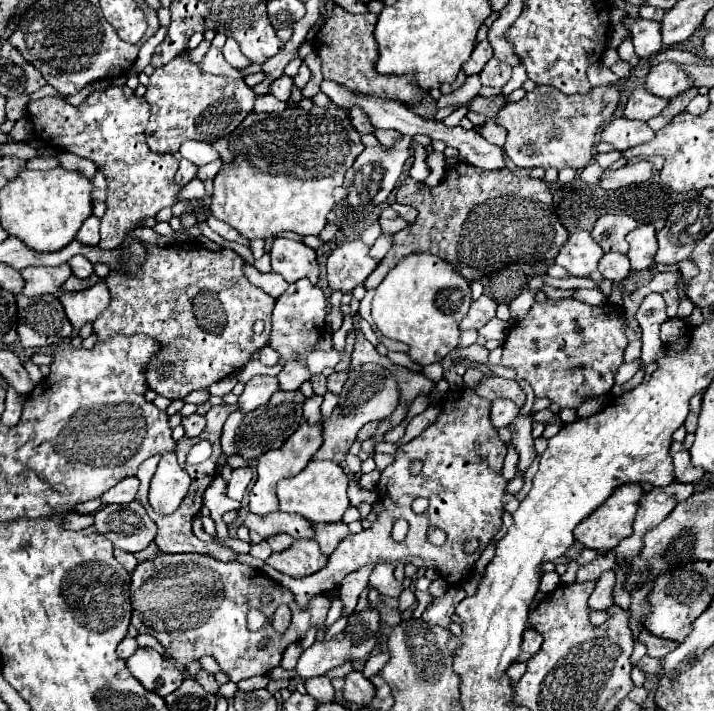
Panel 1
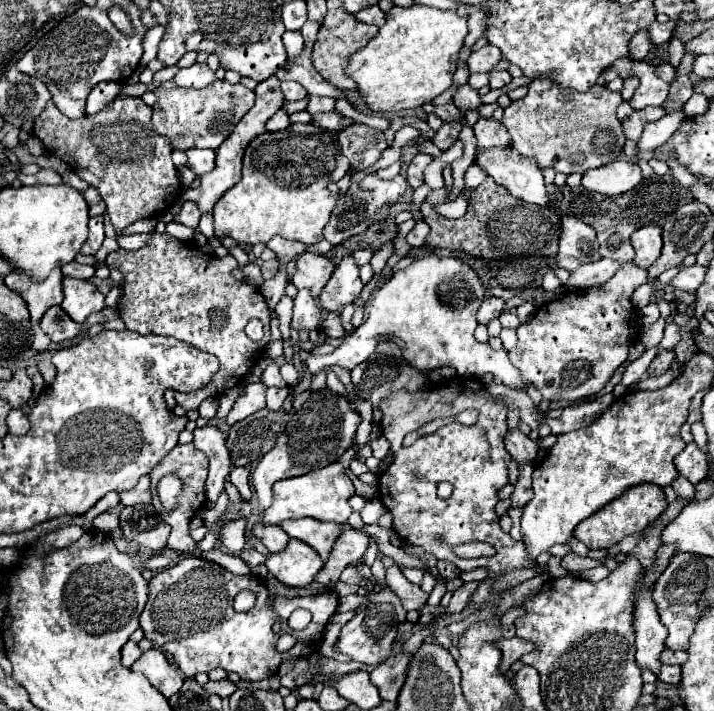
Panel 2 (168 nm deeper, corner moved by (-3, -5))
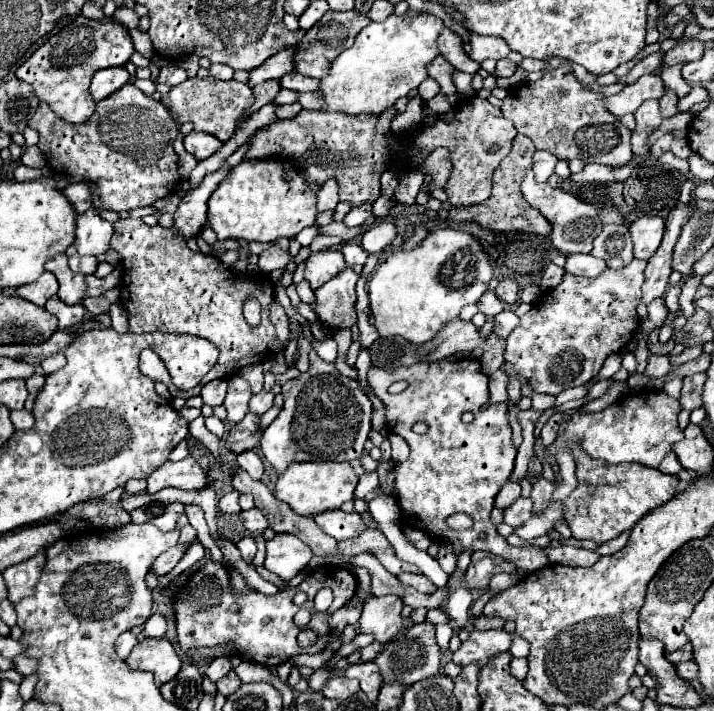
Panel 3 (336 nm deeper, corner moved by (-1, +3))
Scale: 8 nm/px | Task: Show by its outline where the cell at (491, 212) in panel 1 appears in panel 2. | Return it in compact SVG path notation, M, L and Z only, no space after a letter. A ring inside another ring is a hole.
M490 176L470 192L468 210L458 220L448 220L434 210L434 204L424 202L420 214L430 226L430 234L422 248L412 248L406 256L420 258L426 252L436 248L448 248L466 252L474 258L484 260L502 260L508 256L556 256L558 238L560 238L560 216L536 204L526 204L520 198L514 198L506 188L496 184Z

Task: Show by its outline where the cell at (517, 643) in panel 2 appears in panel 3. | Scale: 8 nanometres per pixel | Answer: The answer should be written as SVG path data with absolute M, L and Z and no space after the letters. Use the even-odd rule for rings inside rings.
M474 630L470 634L470 638L466 642L462 642L460 650L456 650L452 654L452 660L460 666L468 666L468 664L478 664L484 666L484 662L488 662L492 656L504 652L510 648L512 644L512 634L508 634L506 630Z

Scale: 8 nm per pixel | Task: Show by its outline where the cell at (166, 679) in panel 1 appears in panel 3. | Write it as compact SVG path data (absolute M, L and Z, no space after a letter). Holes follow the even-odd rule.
M144 638L126 658L132 670L146 670L154 674L156 686L172 680L180 670L180 658L166 638Z

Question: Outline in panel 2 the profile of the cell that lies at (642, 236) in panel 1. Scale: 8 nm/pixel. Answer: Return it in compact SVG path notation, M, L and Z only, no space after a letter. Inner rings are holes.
M644 226L632 234L632 246L636 250L634 264L650 268L662 250L662 230L658 226Z

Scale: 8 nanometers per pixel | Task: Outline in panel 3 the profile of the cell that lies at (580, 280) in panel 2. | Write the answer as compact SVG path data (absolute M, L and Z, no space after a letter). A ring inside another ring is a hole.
M570 254L564 270L566 270L568 274L574 274L574 276L594 278L594 276L598 276L600 272L606 270L606 262L600 260L600 258L590 256L590 254Z

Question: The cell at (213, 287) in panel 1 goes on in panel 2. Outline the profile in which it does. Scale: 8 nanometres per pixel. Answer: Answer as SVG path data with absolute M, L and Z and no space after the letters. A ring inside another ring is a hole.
M154 232L150 242L140 250L116 250L106 258L106 266L114 266L124 274L122 298L118 302L120 320L128 330L138 334L162 334L178 338L202 352L214 354L220 360L220 372L212 382L200 390L175 395L176 403L186 410L194 410L202 400L220 396L224 390L240 384L242 376L256 364L260 352L270 342L270 312L260 290L246 282L238 282L232 270L238 262L232 254L216 258L204 254L192 244L180 242L170 234ZM250 318L258 318L264 324L264 338L252 342L244 326Z

